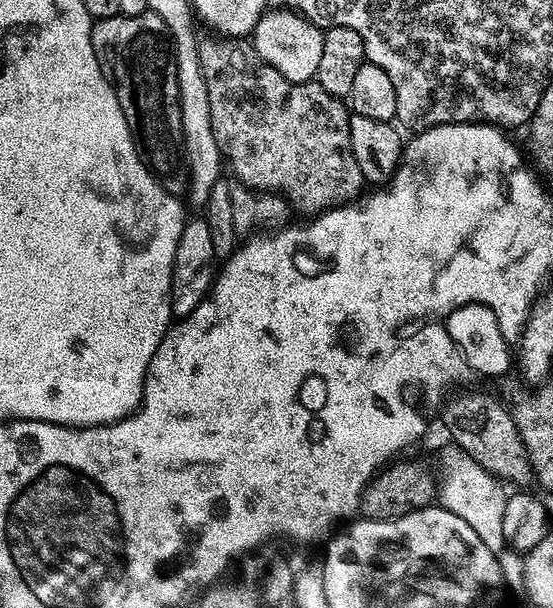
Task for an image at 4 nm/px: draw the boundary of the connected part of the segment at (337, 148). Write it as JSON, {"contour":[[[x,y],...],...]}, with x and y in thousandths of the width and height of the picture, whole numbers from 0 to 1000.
{"contour":[[[383,63],[362,69],[365,125],[373,125],[373,151],[380,156],[380,204],[400,255],[410,271],[412,266],[420,271],[434,299],[458,314],[497,316],[533,350],[537,345],[557,352],[550,355],[577,355],[590,345],[642,334],[660,317],[658,280],[651,275],[653,262],[637,247],[631,176],[568,132],[517,132],[503,112],[481,105],[481,99],[463,89],[454,67]]]}

